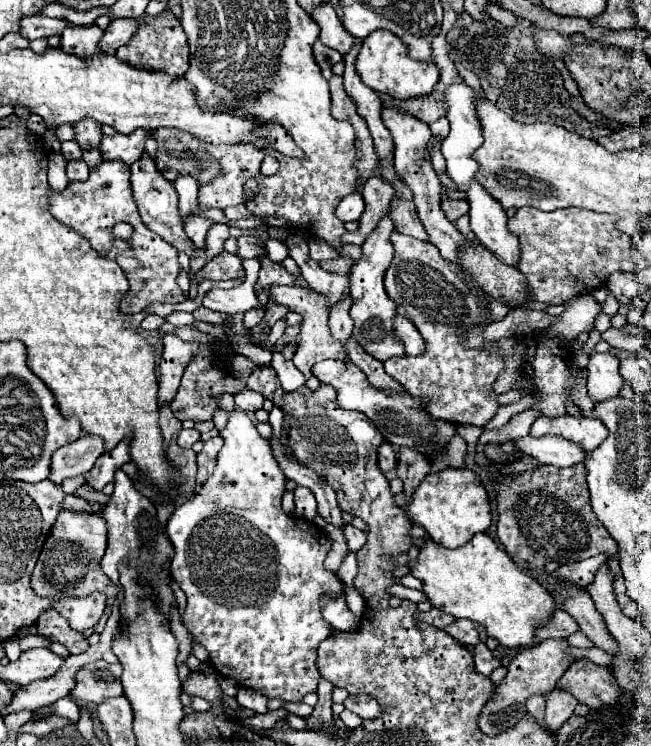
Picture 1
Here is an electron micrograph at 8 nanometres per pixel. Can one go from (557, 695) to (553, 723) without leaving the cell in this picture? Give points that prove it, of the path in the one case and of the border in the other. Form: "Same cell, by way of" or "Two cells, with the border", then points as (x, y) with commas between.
Same cell, by way of (557, 709)

